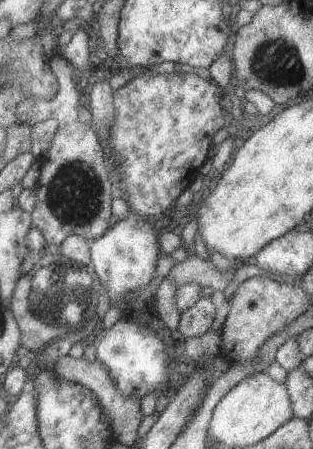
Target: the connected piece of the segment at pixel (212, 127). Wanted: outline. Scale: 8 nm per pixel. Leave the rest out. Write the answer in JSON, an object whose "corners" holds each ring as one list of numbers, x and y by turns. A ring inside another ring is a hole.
{"corners":[[152,70,147,76,128,78,128,82,113,93,115,122,111,126,109,145,112,159,118,160,126,183,129,198,124,200,128,202,130,211,154,221,192,184,198,169,208,159,214,134,230,120,229,113,223,107,224,97,213,80,192,73,162,74]]}

